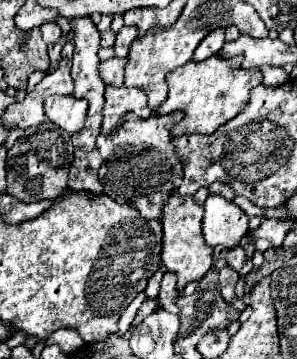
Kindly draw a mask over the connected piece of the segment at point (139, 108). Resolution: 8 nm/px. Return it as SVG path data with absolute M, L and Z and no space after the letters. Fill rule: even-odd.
M106 85L106 103L102 109L102 117L104 117L102 133L110 133L112 129L116 129L122 117L130 111L134 111L138 117L152 115L152 109L146 103L146 93L142 89Z

